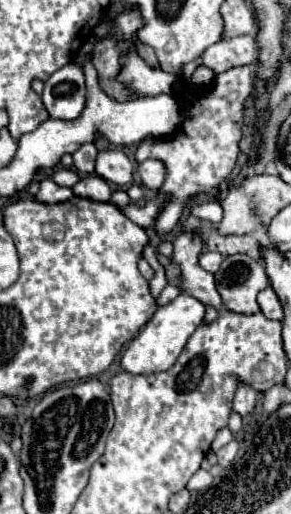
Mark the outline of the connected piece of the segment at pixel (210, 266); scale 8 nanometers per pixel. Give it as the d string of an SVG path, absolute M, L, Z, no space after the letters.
M204 251L202 255L200 255L200 265L206 269L206 271L210 271L210 273L216 273L218 271L218 267L220 267L220 263L222 263L222 255L220 253L212 253L212 251Z

